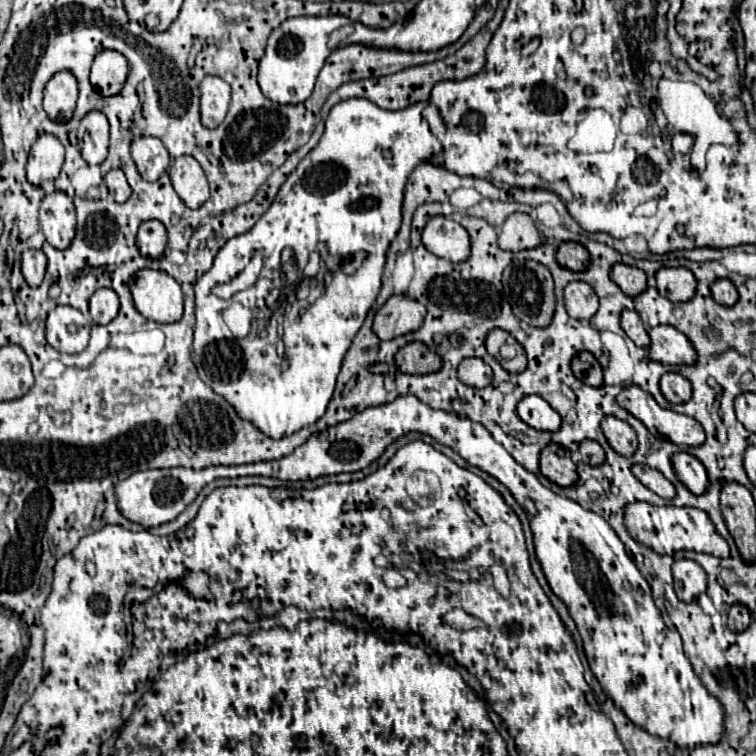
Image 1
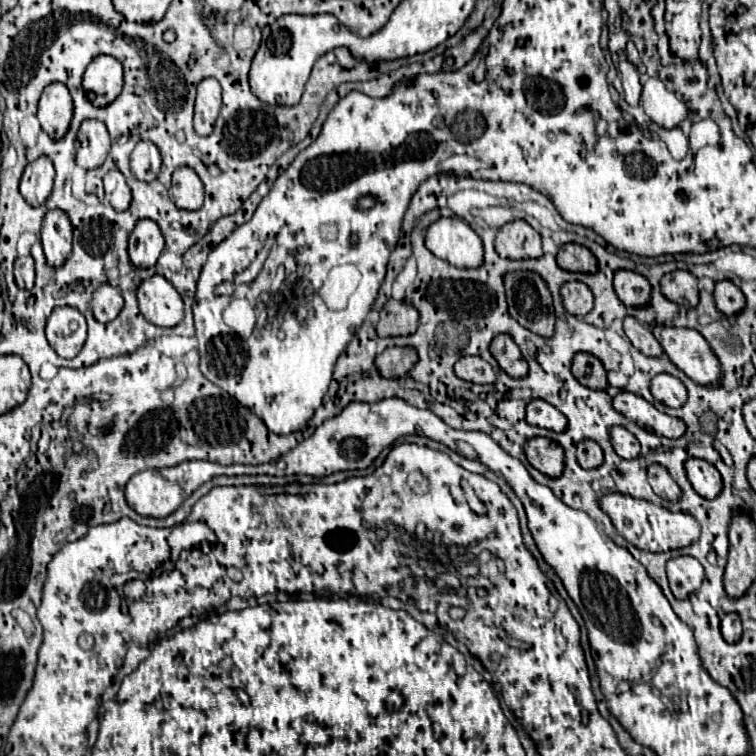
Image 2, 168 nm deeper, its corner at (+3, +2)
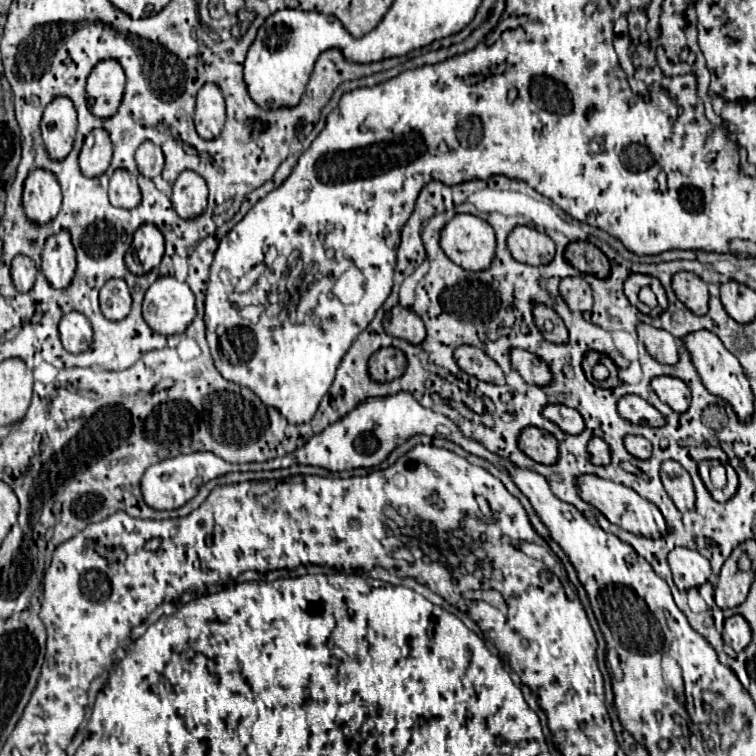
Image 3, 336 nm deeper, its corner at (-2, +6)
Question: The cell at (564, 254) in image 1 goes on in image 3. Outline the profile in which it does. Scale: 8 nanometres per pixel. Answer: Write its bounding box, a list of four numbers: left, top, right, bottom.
[564,242,610,278]

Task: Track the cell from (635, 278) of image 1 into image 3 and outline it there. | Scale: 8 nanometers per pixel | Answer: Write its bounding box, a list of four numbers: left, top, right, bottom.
[624,274,668,314]

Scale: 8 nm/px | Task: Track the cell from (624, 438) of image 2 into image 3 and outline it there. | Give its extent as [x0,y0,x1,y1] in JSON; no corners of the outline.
[624,436,652,460]

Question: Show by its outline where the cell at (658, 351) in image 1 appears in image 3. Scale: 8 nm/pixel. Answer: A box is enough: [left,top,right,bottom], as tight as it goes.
[682,330,754,420]

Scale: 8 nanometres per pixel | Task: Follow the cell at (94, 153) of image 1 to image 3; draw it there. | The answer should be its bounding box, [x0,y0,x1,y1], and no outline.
[80,128,112,178]

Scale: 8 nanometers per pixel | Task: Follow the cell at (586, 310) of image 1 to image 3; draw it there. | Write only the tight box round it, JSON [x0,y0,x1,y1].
[560,278,592,312]

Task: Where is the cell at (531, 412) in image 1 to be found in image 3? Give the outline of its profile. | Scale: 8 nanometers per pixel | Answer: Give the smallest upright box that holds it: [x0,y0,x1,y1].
[542,404,584,434]

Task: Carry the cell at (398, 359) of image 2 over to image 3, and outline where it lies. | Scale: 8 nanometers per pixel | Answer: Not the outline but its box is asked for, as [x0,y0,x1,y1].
[368,348,406,382]

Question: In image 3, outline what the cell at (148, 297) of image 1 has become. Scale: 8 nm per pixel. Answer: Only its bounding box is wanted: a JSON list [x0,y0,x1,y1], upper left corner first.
[142,276,196,336]

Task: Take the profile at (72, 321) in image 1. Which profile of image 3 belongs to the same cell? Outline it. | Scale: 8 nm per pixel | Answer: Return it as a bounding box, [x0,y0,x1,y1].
[60,312,92,354]

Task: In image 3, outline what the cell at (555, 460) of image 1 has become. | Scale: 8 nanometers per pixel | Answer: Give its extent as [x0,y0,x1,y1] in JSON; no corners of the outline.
[518,428,558,464]

